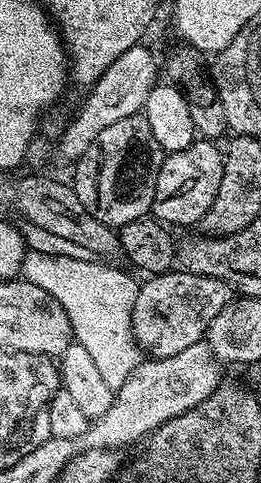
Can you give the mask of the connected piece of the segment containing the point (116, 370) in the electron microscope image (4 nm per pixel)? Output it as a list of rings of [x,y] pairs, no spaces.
[[[25,252],[24,267],[22,270],[23,280],[34,283],[43,289],[53,301],[58,302],[66,311],[70,319],[70,327],[75,344],[86,347],[90,359],[98,367],[102,379],[111,389],[118,390],[122,383],[134,371],[134,367],[142,360],[142,350],[137,344],[136,337],[132,333],[131,311],[137,293],[137,282],[132,282],[131,272],[123,273],[120,269],[115,269],[115,264],[105,263],[97,259],[87,261],[86,259],[66,259],[66,255],[46,255],[45,253]]]

